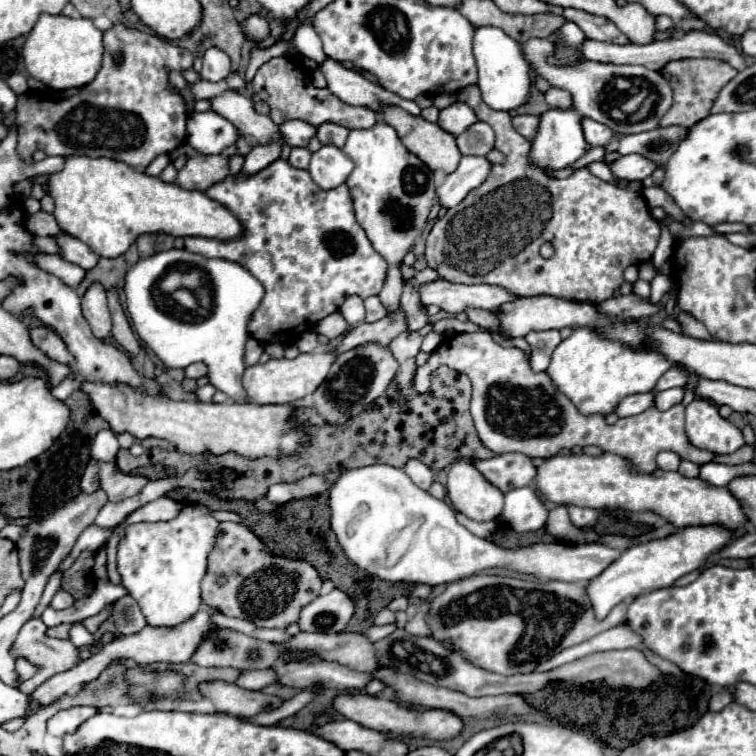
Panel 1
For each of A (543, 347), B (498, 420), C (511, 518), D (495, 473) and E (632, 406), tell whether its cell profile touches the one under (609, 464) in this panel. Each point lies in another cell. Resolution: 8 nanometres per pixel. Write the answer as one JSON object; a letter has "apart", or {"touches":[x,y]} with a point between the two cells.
{"A":"apart","B":{"touches":[631,461]},"C":{"touches":[539,493]},"D":{"touches":[535,476]},"E":"apart"}

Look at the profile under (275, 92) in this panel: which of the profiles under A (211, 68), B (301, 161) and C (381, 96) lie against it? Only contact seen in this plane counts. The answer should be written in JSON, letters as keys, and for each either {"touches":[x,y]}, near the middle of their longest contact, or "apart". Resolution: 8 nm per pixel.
{"A":"apart","B":"apart","C":{"touches":[348,103]}}

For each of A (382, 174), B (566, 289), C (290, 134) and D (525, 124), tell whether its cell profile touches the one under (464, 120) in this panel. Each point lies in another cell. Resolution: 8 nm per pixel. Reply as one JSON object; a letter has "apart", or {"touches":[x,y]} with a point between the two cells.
{"A":"apart","B":{"touches":[469,107]},"C":"apart","D":"apart"}

